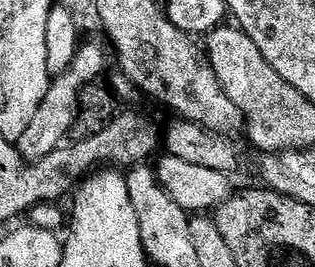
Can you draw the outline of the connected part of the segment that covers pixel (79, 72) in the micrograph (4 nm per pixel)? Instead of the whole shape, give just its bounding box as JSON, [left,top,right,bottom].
[16,42,107,162]

